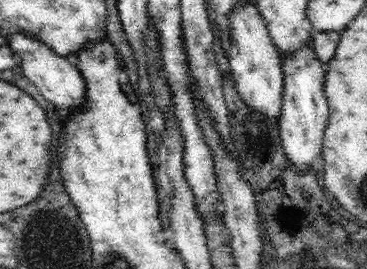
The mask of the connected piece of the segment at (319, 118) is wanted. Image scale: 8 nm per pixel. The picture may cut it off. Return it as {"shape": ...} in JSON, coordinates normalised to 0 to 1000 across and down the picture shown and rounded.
{"shape":[[[834,156],[801,204],[779,212],[771,238],[774,323],[768,405],[757,435],[768,550],[785,599],[826,647],[861,599],[861,576],[877,554],[877,502],[894,457],[894,375],[883,353],[883,264],[864,219],[847,156]]]}

